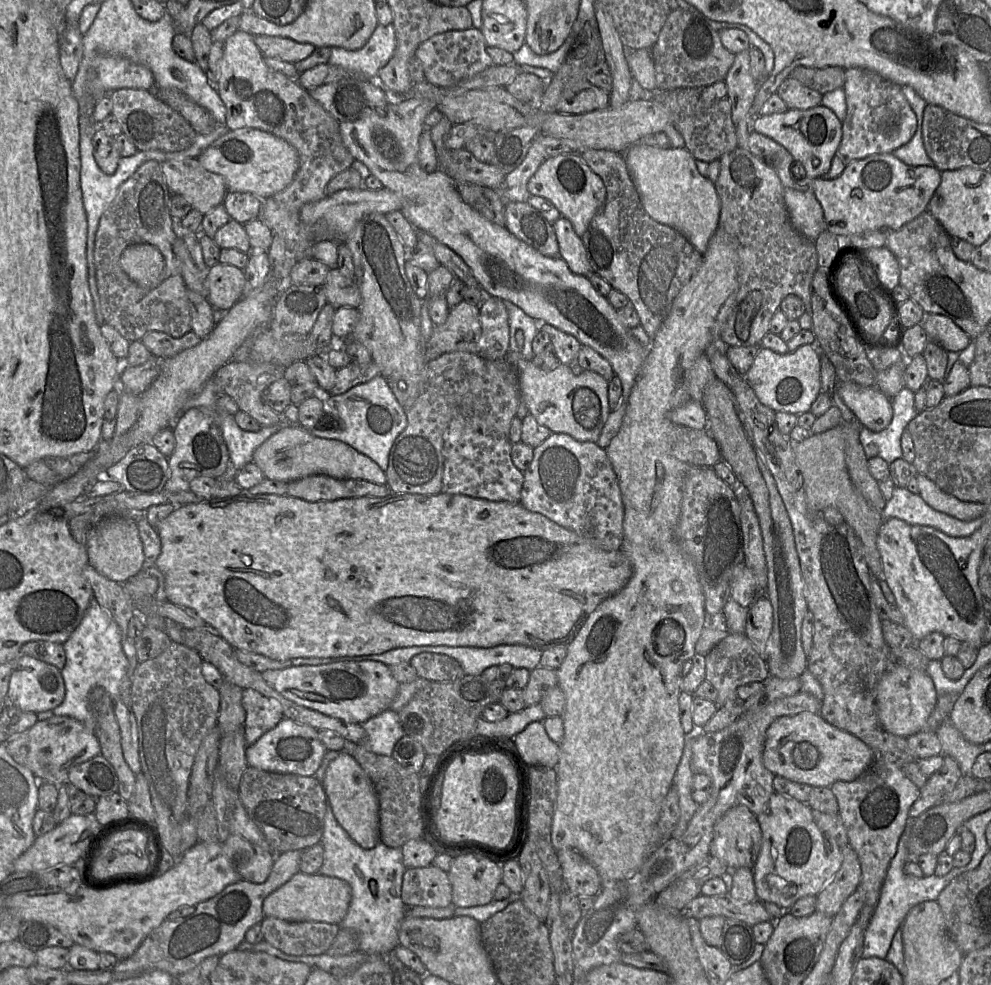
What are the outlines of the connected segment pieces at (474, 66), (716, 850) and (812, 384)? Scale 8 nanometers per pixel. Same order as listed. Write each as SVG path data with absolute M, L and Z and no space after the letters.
M471 27L466 30L449 30L435 34L422 42L414 57L422 64L427 82L439 87L451 87L494 65L486 53L486 47L485 39L479 29Z
M746 806L730 808L715 824L710 855L722 861L728 869L747 867L753 870L762 846L762 831L757 816Z
M805 344L794 351L780 354L761 347L745 377L758 399L774 411L785 411L800 415L808 412L821 392L820 350Z

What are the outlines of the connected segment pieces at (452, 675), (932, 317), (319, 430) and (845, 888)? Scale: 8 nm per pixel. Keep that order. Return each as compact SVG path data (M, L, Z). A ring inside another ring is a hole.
M422 652L413 656L409 663L418 677L429 681L453 681L466 675L459 662L444 654Z
M926 314L920 323L928 338L947 352L962 352L971 338L950 318L940 314Z
M381 375L358 384L343 394L325 396L325 413L327 416L320 426L309 430L314 436L344 442L372 459L384 472L387 470L389 451L397 436L406 428L407 415Z
M846 845L841 852L843 861L840 869L816 897L816 911L833 918L860 885L862 877L859 859L852 847Z

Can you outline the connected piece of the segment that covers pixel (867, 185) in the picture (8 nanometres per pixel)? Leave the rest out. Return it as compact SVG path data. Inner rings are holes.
M886 153L853 161L834 179L811 179L810 189L823 209L826 229L836 236L850 236L870 230L890 232L900 229L927 210L928 203L940 182L941 171L935 166L910 166L892 153Z

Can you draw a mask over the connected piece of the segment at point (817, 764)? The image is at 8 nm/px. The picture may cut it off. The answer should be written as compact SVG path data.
M808 711L777 718L767 729L763 763L774 775L812 787L830 787L837 781L854 781L873 762L873 752L856 736Z

